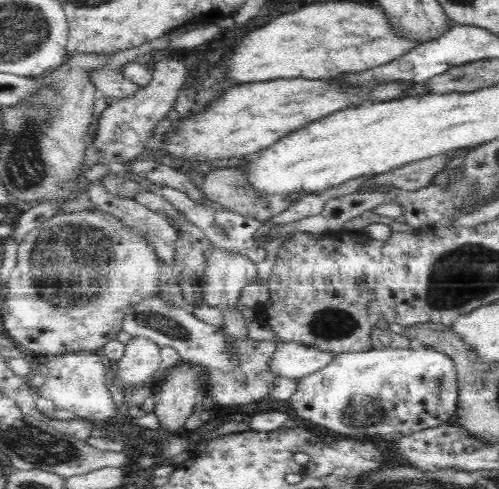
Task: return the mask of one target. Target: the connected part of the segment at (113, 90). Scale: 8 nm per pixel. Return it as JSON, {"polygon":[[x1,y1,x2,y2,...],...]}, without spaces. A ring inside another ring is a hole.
{"polygon":[[171,31,140,47,132,47,112,54,96,67,88,69,86,73,88,82,92,84,99,96,103,97,120,99,138,93,140,88,136,88,126,79,124,71,127,71,132,63,147,64,148,54,153,49,168,48,170,35]]}

